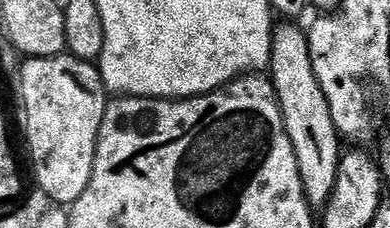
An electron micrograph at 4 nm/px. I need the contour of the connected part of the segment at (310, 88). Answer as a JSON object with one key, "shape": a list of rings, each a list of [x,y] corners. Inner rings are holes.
{"shape":[[[295,24],[276,25],[271,31],[271,65],[269,81],[275,87],[275,99],[283,114],[283,123],[289,132],[293,152],[297,156],[297,172],[301,176],[303,195],[312,207],[322,208],[331,198],[335,176],[339,171],[340,135],[331,120],[325,92],[317,84],[308,52],[307,35]]]}

